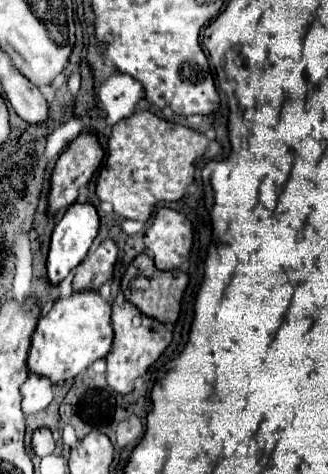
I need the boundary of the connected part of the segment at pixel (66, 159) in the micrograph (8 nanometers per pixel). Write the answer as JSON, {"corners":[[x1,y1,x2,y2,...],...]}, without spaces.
{"corners":[[87,128,87,130,81,130,81,134,69,144,69,148,59,156,57,164,55,164,55,170,51,174,51,190,49,190,49,214,55,216,59,214,63,208,67,208,69,204,73,204,79,196,79,188,83,188,93,172,99,168,101,160,103,160,103,148,97,140,97,132]]}

